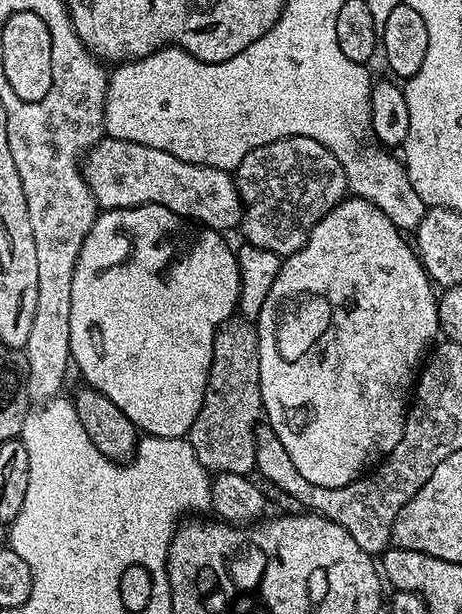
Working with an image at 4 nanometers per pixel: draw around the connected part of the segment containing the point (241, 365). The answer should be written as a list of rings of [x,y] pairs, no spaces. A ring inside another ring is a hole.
[[[235,313],[229,319],[225,319],[218,327],[218,332],[214,338],[214,348],[212,349],[212,365],[208,373],[208,381],[206,382],[206,392],[202,398],[200,405],[200,413],[196,413],[196,421],[190,427],[189,441],[192,449],[196,453],[196,457],[200,461],[200,465],[205,467],[207,472],[217,473],[240,473],[241,475],[250,475],[255,470],[254,466],[254,434],[259,423],[263,422],[264,412],[262,410],[262,394],[260,393],[260,365],[258,364],[258,329],[257,326],[249,318],[241,313]]]

